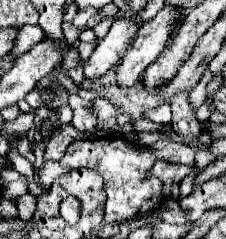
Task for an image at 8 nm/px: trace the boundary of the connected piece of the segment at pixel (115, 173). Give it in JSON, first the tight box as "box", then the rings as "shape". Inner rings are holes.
{"box":[42,136,164,222],"shape":[[[110,136],[110,138],[88,138],[88,140],[76,140],[66,148],[66,154],[60,162],[44,162],[42,174],[44,178],[56,178],[64,175],[73,169],[94,168],[96,172],[102,174],[104,186],[106,186],[106,222],[126,222],[134,216],[144,216],[148,212],[154,212],[162,206],[164,202],[164,192],[162,192],[162,182],[150,174],[152,164],[158,158],[150,152],[146,146],[138,146],[130,140],[124,140],[120,136]]]}

